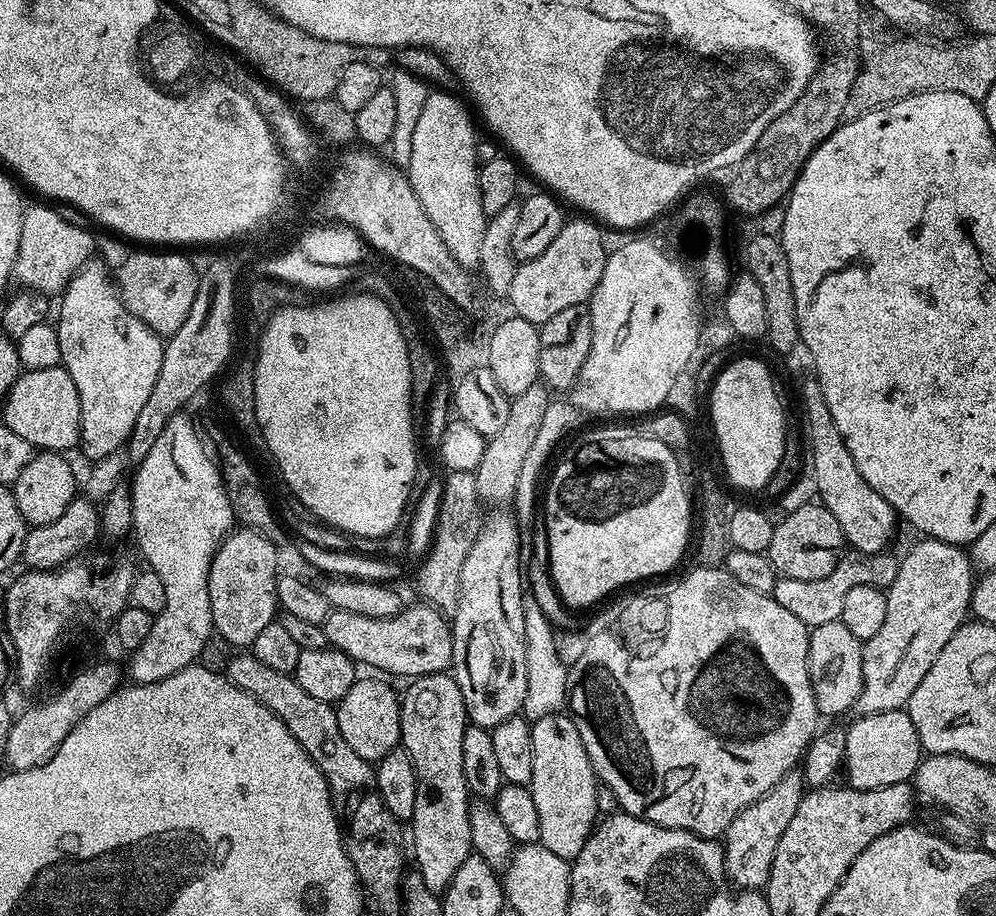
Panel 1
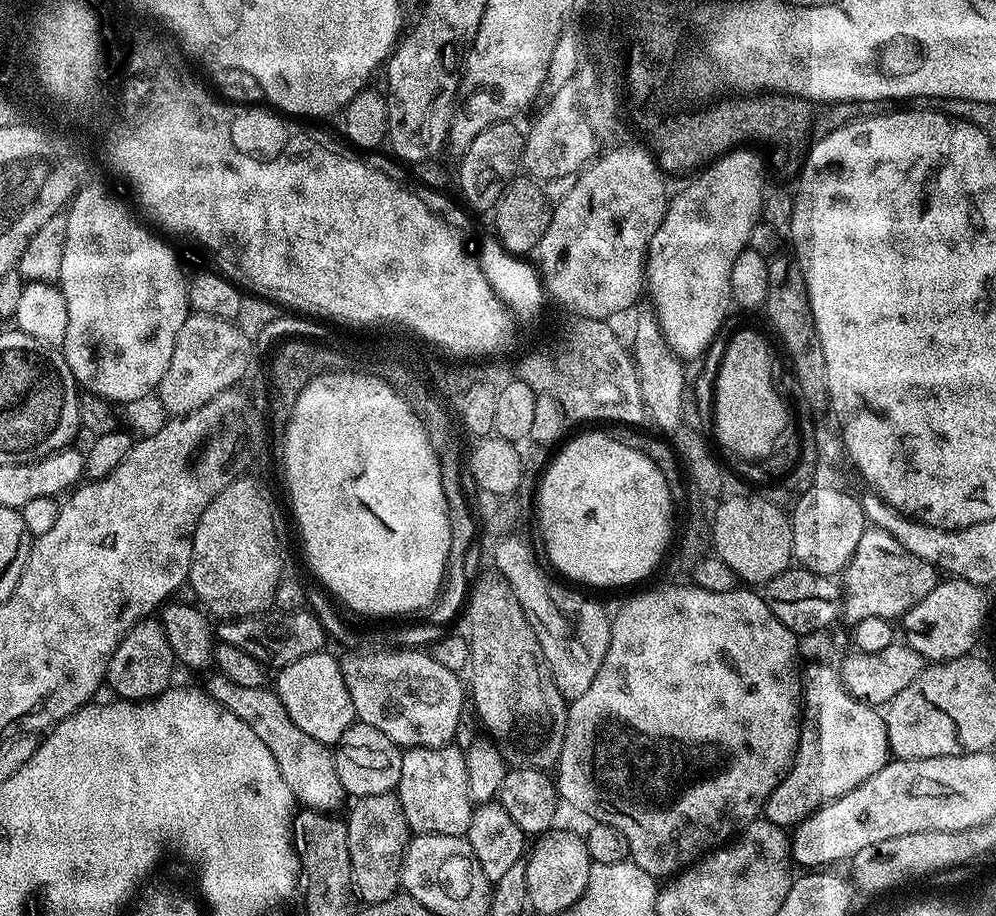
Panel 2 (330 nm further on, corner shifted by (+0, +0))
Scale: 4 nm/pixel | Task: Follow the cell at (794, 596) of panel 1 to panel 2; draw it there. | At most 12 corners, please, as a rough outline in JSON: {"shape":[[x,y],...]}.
{"shape":[[865,527],[842,573],[842,620],[902,618],[938,583]]}

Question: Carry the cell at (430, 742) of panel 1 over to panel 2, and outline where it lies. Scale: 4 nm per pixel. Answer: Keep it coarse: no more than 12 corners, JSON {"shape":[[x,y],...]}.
{"shape":[[409,748],[398,795],[413,833],[467,837],[464,749]]}

